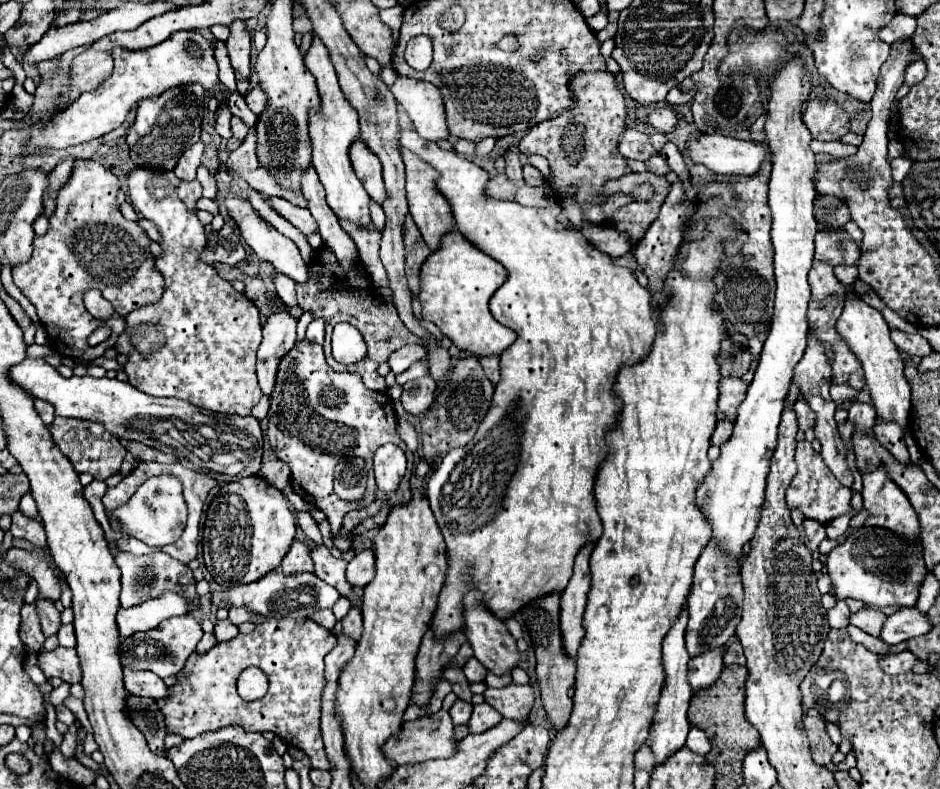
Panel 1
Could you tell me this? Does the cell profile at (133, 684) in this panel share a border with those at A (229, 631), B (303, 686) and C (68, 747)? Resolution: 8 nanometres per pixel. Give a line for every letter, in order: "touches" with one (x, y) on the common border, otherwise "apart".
A: apart
B: touches (164, 697)
C: apart

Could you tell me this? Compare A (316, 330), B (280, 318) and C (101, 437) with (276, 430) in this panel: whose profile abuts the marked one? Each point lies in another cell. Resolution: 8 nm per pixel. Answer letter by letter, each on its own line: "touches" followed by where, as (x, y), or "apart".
A: touches (313, 342)
B: touches (278, 367)
C: apart

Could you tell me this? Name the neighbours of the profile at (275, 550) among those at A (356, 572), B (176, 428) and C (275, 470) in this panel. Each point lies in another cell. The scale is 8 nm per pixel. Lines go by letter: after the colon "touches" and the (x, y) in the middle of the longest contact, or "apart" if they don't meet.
A: apart
B: touches (242, 477)
C: touches (269, 483)

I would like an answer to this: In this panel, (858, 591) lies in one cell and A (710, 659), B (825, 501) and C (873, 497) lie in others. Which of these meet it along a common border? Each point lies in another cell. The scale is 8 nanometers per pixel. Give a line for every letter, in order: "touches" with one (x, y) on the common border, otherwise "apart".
A: apart
B: apart
C: touches (893, 533)

